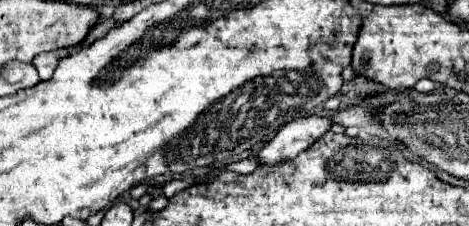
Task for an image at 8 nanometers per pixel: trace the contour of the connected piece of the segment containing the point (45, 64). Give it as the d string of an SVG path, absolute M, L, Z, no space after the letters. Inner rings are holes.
M44 52L44 54L36 56L32 64L36 66L36 70L40 74L40 80L48 80L48 78L52 78L52 74L58 66L58 56L56 56L56 52Z

